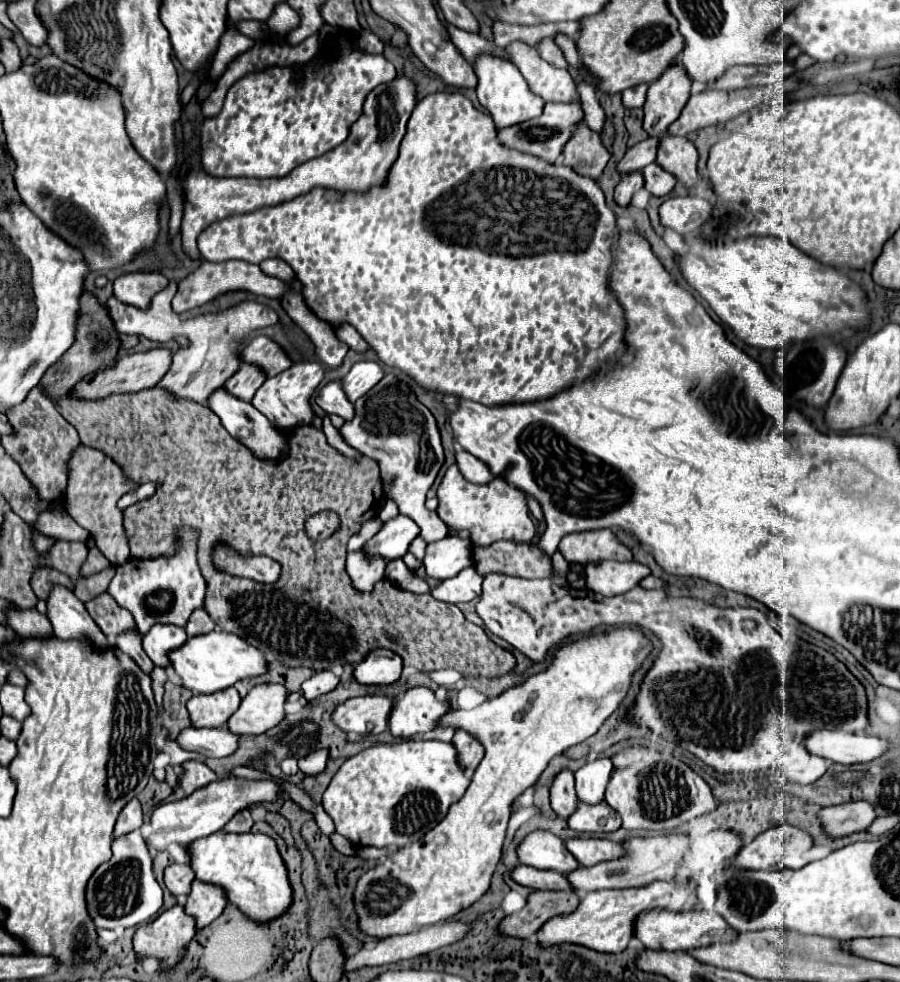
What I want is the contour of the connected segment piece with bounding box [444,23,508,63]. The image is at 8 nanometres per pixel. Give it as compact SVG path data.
M446 23L444 27L446 27L446 31L450 33L452 43L458 47L458 51L460 51L470 63L472 63L472 59L474 59L474 55L476 55L478 51L480 51L480 53L484 53L484 51L490 53L490 51L492 51L492 55L498 55L498 57L508 59L502 49L496 49L492 43L488 43L488 41L482 39L480 35L476 35L476 33L466 33L466 31L458 29L456 25L450 25L450 23Z

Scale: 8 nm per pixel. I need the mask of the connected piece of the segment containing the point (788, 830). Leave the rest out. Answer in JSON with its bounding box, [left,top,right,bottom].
[726,823,812,871]

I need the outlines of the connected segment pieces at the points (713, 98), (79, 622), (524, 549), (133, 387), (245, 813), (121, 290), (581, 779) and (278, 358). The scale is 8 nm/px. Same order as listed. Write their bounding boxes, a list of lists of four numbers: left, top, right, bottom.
[[668,87,764,137],[46,585,108,649],[472,541,552,579],[74,347,172,399],[224,809,254,833],[113,273,168,310],[574,759,612,805],[242,335,292,377]]

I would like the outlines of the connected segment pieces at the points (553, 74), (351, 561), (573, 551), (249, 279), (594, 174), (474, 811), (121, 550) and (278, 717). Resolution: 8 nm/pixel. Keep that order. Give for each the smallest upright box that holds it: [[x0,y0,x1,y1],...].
[[504,41,580,103],[346,549,386,591],[558,529,632,567],[172,259,302,313],[564,121,610,179],[354,627,650,939],[64,445,140,565],[226,683,286,735]]

